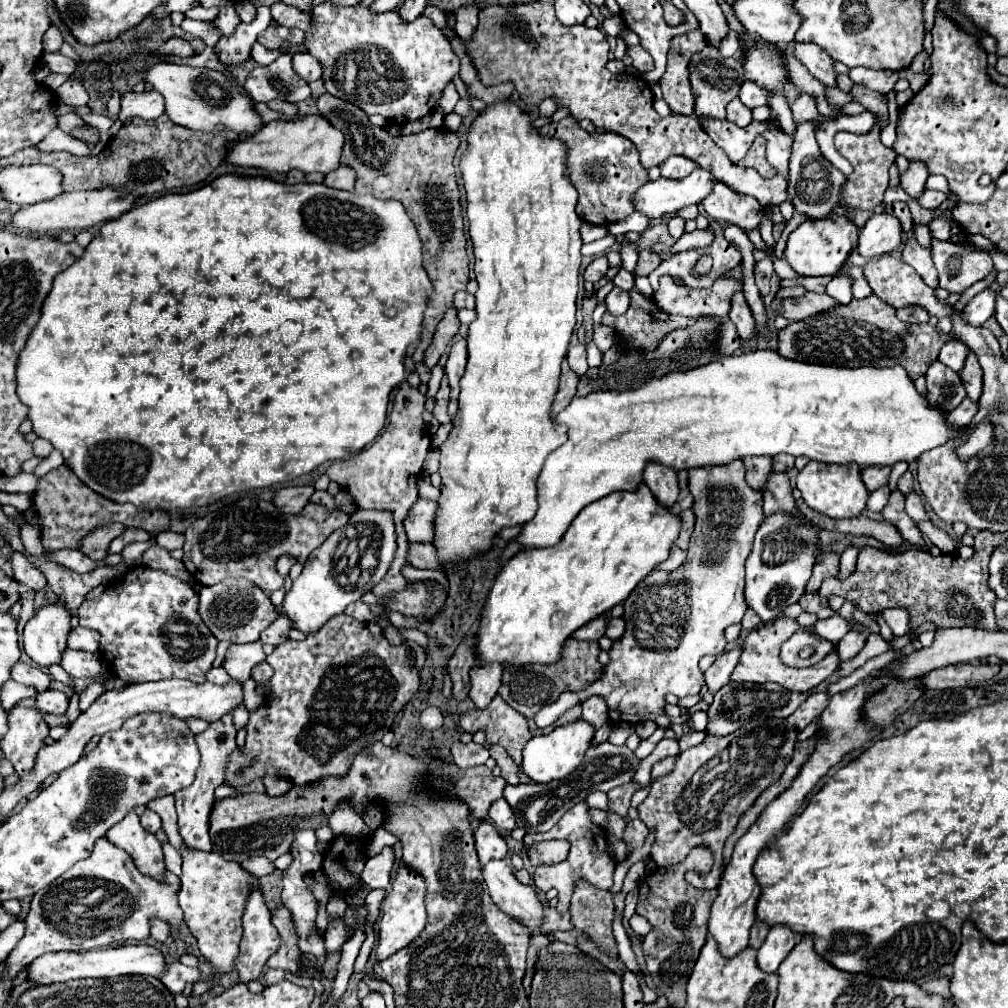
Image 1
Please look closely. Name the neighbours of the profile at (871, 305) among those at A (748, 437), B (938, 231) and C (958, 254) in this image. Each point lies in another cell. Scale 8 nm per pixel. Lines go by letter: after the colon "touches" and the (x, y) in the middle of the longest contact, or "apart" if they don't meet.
A: touches (844, 366)
B: apart
C: apart

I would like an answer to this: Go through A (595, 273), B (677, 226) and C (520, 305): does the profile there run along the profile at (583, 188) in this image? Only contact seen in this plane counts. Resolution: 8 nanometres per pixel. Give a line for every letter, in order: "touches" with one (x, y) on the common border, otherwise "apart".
A: apart
B: apart
C: touches (567, 170)

